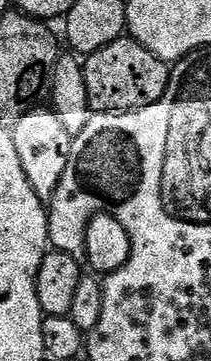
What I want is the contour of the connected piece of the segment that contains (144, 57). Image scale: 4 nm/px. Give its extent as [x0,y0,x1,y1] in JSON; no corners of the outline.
[83,37,171,113]

